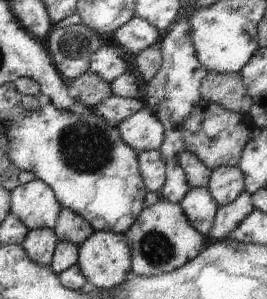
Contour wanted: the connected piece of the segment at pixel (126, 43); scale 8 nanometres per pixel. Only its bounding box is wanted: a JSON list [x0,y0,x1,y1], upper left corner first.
[111,17,158,54]

